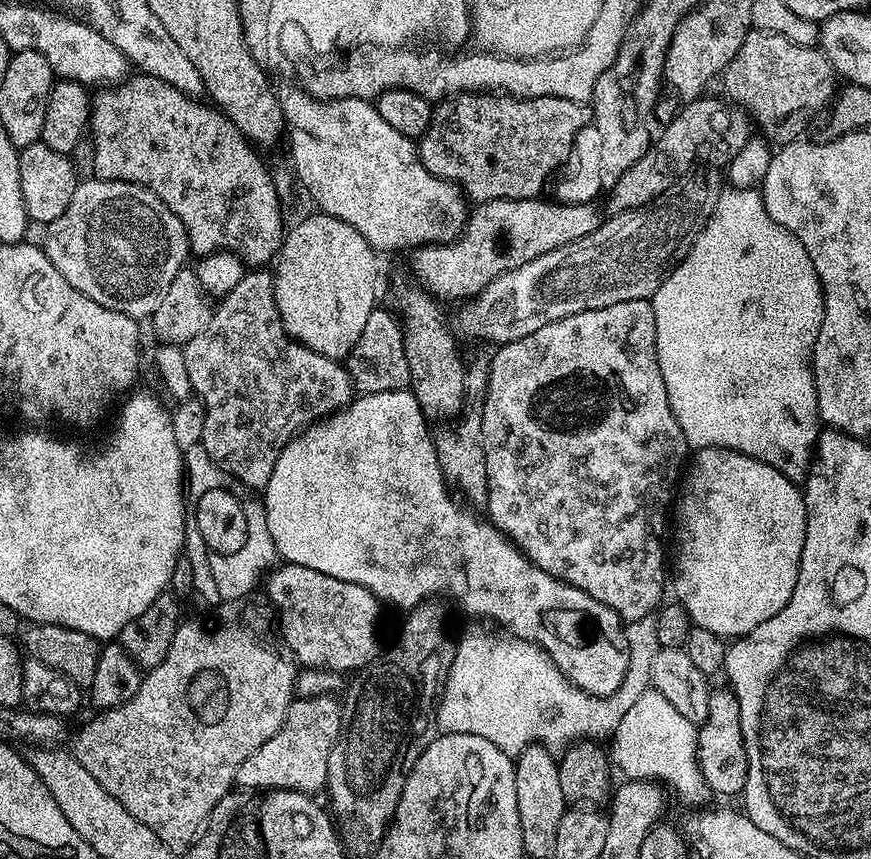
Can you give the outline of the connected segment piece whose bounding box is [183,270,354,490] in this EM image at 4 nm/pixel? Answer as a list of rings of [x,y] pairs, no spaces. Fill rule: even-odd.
[[[268,270],[245,271],[242,282],[238,282],[238,286],[215,305],[210,322],[206,322],[206,330],[194,334],[183,349],[190,386],[195,399],[204,407],[200,443],[217,469],[224,471],[225,468],[248,488],[262,490],[266,486],[278,454],[297,432],[303,432],[309,424],[339,412],[354,399],[354,383],[347,367],[299,344],[282,326],[274,302],[272,273]]]

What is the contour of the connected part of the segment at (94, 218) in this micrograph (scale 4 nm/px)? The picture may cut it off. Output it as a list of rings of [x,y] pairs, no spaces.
[[[91,178],[92,180],[81,179],[77,183],[74,190],[74,198],[70,198],[70,206],[66,206],[66,210],[62,210],[60,217],[52,224],[47,225],[42,241],[44,253],[50,258],[50,262],[54,266],[54,270],[58,270],[58,274],[62,274],[62,278],[66,278],[66,282],[70,282],[70,286],[74,286],[74,290],[78,290],[82,294],[86,294],[86,298],[90,298],[94,302],[98,302],[98,306],[109,308],[110,310],[118,310],[127,316],[137,318],[151,317],[153,310],[158,306],[160,296],[164,292],[165,286],[174,278],[174,274],[178,274],[181,268],[185,267],[187,256],[190,256],[188,247],[188,231],[182,226],[182,222],[176,217],[166,205],[158,199],[149,188],[143,188],[140,184],[132,184],[128,180],[102,180],[99,178]]]

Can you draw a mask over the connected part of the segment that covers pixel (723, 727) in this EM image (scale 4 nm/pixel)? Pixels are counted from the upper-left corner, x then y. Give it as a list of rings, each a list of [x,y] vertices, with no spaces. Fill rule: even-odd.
[[[713,687],[710,691],[710,710],[703,724],[699,725],[697,734],[697,761],[700,764],[702,777],[712,793],[717,797],[719,795],[739,797],[746,782],[748,759],[742,738],[738,698],[732,693],[731,687],[723,687]]]

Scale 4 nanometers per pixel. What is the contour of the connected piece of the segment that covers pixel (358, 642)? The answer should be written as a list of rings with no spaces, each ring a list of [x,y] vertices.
[[[287,562],[281,565],[267,573],[268,600],[276,607],[280,632],[297,665],[305,669],[331,669],[336,674],[351,673],[365,668],[380,655],[382,604],[373,592],[354,582],[342,582],[342,578],[330,578],[322,570],[310,570],[310,566]]]

